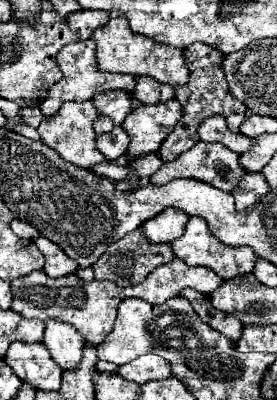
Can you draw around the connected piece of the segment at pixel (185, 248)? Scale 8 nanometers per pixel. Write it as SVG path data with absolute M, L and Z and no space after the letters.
M190 217L186 224L186 232L172 242L172 250L174 250L174 256L184 260L188 266L206 266L224 280L252 272L256 262L256 256L250 248L230 248L226 244L220 244L216 238L212 238L206 221L200 217Z

